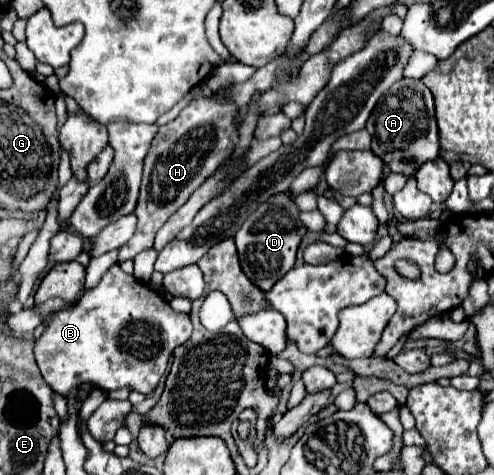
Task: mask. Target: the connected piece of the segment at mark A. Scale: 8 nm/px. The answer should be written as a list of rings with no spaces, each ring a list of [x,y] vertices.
[[[400,80],[396,82],[382,100],[374,106],[366,130],[372,136],[372,152],[388,164],[390,172],[414,176],[424,162],[436,160],[440,154],[438,126],[434,116],[432,92],[422,84],[422,80]]]

